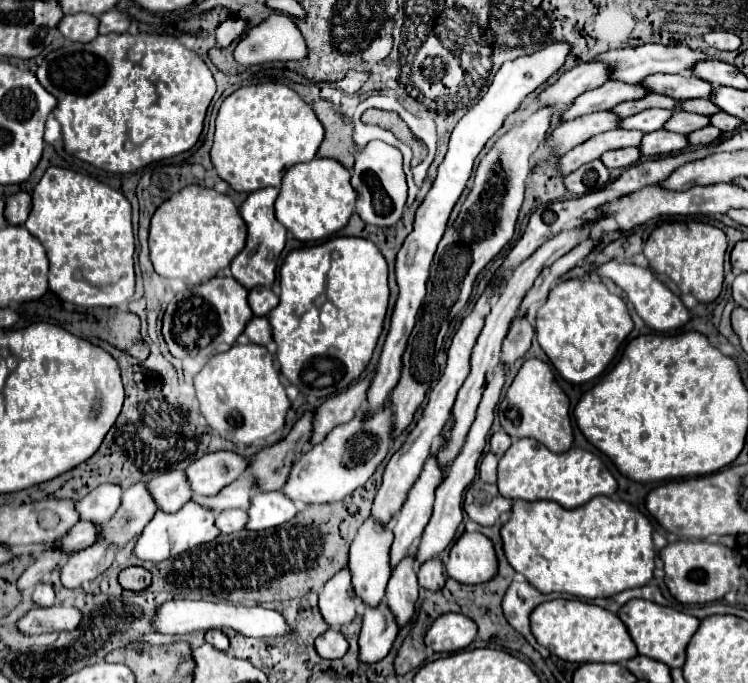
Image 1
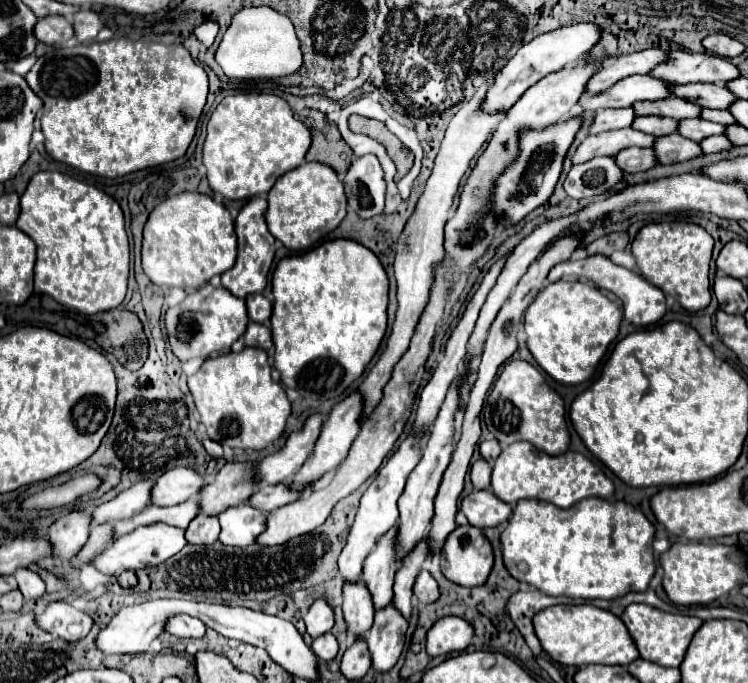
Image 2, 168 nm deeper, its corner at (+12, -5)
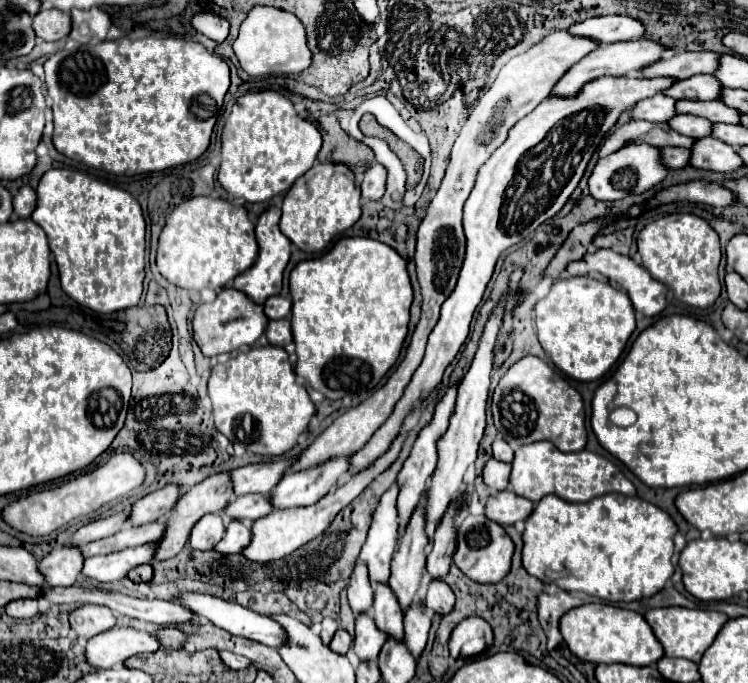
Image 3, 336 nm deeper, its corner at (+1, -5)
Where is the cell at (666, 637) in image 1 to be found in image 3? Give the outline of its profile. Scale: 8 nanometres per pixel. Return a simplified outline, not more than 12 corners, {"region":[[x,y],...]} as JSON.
{"region":[[651,608],[665,656],[699,662],[729,620],[697,608]]}

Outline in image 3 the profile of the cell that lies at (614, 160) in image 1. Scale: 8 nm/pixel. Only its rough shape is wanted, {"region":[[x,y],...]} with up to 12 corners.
{"region":[[661,148],[669,168],[685,168],[691,160],[687,148]]}

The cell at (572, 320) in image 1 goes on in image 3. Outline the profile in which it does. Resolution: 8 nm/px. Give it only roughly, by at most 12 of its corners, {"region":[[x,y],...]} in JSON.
{"region":[[557,278],[539,342],[569,378],[611,370],[635,330],[627,294]]}

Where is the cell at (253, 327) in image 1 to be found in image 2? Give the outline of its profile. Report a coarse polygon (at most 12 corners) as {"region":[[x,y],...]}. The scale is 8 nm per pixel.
{"region":[[250,322],[244,332],[244,346],[270,350],[270,328]]}

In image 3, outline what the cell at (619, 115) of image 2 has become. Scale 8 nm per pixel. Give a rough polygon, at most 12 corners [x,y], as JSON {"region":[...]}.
{"region":[[665,94],[641,100],[635,120],[667,122],[675,112],[675,98]]}

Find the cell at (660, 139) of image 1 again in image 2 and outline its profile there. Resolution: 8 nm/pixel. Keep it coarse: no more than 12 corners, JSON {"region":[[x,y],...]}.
{"region":[[680,134],[656,138],[660,164],[674,164],[702,154],[698,142]]}

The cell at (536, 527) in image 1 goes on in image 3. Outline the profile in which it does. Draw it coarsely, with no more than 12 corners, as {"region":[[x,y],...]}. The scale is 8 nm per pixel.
{"region":[[545,496],[523,566],[609,602],[675,572],[673,518],[635,496]]}

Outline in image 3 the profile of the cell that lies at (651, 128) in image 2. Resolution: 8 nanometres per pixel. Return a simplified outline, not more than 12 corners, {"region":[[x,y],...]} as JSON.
{"region":[[679,114],[669,126],[695,140],[711,136],[707,118]]}

